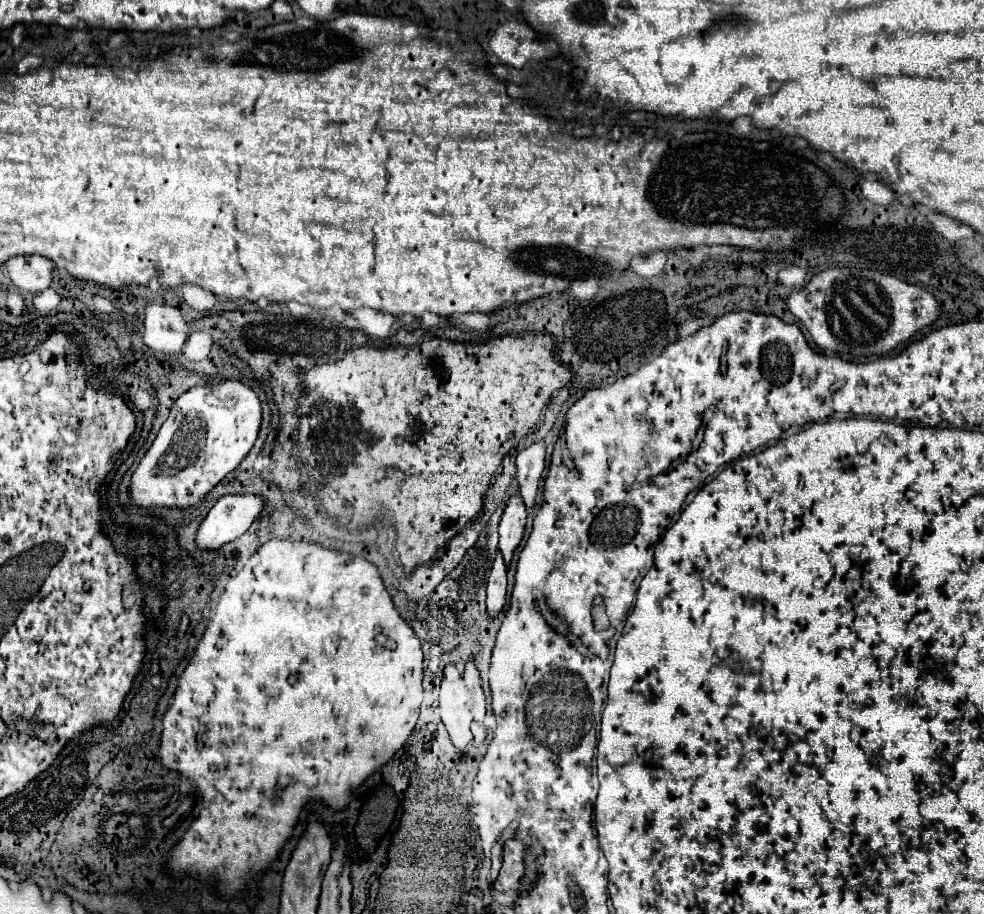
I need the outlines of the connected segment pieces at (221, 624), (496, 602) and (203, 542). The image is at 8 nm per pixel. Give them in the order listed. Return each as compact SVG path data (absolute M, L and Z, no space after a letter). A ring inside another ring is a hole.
M273 538L269 542L265 542L251 558L249 562L237 572L237 576L233 576L233 580L229 582L227 590L221 594L219 598L219 604L211 616L211 622L203 634L203 638L199 640L197 644L197 650L195 654L189 658L187 662L187 668L183 670L181 678L179 678L179 686L177 686L177 692L163 716L163 734L161 734L161 746L159 746L159 754L161 754L161 762L163 766L171 768L171 770L177 770L181 772L185 778L189 778L203 794L203 806L201 806L201 812L199 816L193 820L193 824L189 826L189 830L185 832L185 836L179 840L177 848L173 848L173 852L169 852L169 872L171 874L179 874L179 872L191 872L191 874L199 874L199 876L217 876L219 878L219 890L225 894L225 896L239 896L243 894L245 888L249 888L249 896L255 896L255 884L249 882L249 876L253 874L259 874L261 870L265 870L279 854L281 846L289 840L291 832L293 832L293 826L297 824L297 818L299 818L299 812L301 812L301 806L311 800L311 798L319 798L323 802L327 802L333 810L339 810L339 808L345 808L351 800L351 794L353 794L353 788L357 788L359 784L363 784L363 780L367 780L371 774L375 774L383 764L387 764L387 760L391 760L391 756L403 748L405 740L409 738L409 734L413 732L415 724L417 724L417 718L419 718L419 706L421 706L421 700L423 700L423 688L421 688L421 680L423 680L423 652L421 652L421 642L419 638L415 636L413 628L403 620L403 616L397 612L393 600L391 600L391 594L385 590L383 586L383 580L379 576L379 570L375 564L367 562L363 556L353 556L353 554L347 554L347 552L339 552L339 550L329 550L321 544L313 544L313 542L305 542L305 540L279 540L279 538Z
M497 552L491 576L487 580L487 610L491 616L497 616L505 604L505 596L507 596L505 570L507 570L507 566L503 562L503 556L501 556L501 552Z
M227 494L219 498L197 532L197 546L217 550L227 542L233 542L249 530L265 504L267 500L259 494Z

